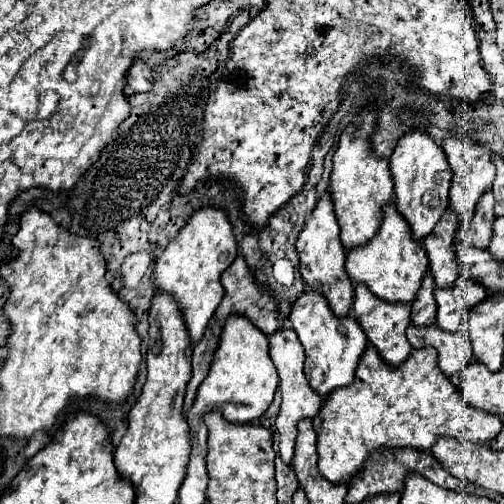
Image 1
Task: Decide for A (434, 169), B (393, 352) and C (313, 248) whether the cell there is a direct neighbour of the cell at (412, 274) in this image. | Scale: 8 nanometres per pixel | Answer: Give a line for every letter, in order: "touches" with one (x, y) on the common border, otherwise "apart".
A: touches (406, 222)
B: touches (380, 298)
C: touches (346, 271)

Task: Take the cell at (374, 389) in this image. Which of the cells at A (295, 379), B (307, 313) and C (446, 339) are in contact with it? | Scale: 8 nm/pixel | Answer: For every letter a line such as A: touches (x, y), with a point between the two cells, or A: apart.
A: touches (319, 410)
B: touches (354, 374)
C: touches (436, 360)

